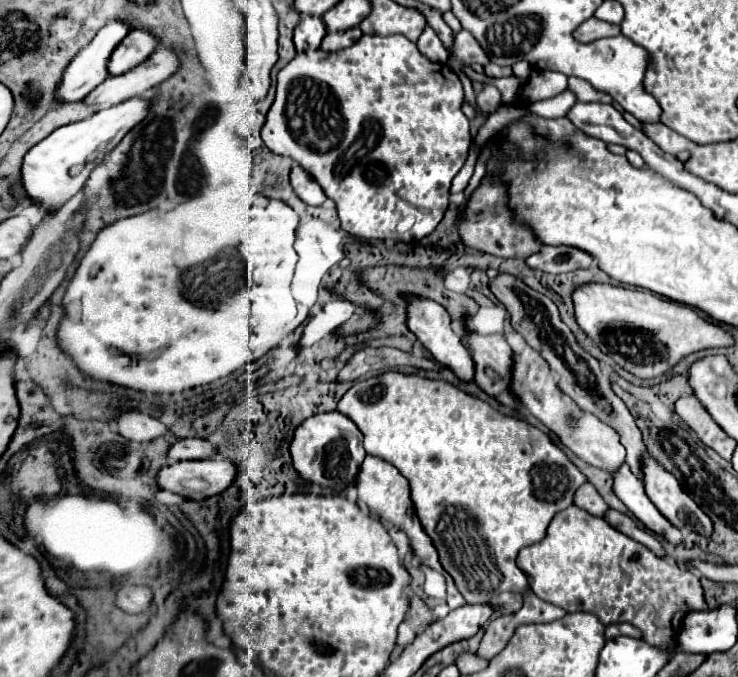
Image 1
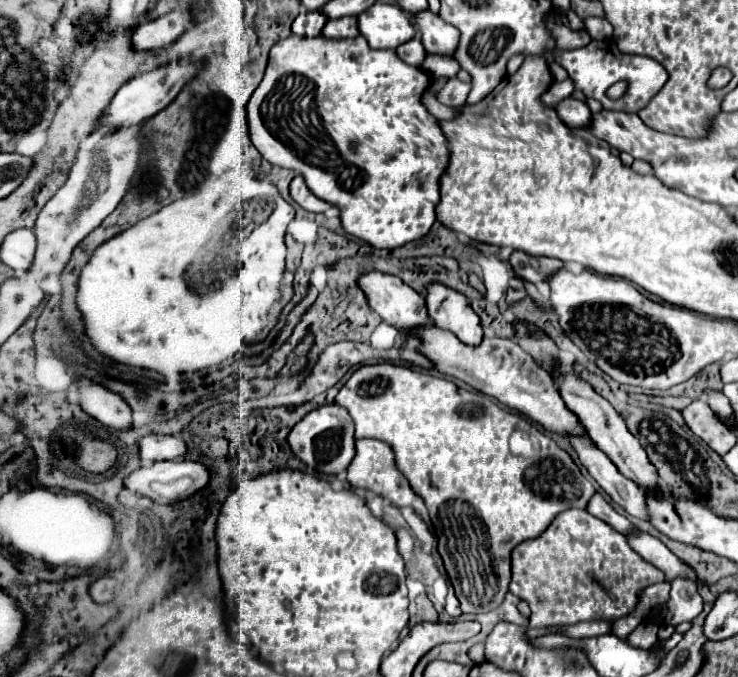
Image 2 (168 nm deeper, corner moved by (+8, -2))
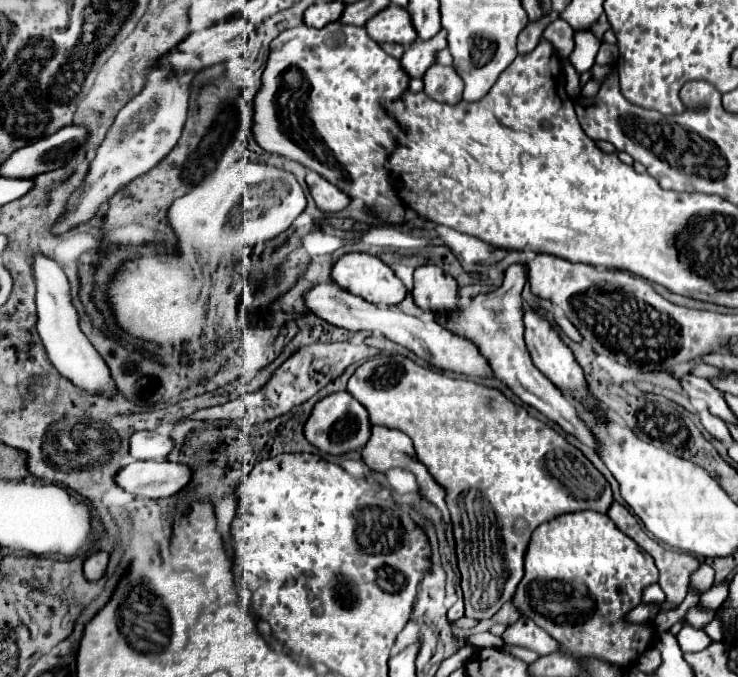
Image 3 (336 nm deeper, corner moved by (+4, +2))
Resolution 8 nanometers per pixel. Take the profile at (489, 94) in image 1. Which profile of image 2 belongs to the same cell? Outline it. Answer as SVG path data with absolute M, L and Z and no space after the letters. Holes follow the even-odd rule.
M450 77L444 87L438 91L438 101L448 107L460 107L462 99L466 99L470 93L470 85L462 83L458 77Z

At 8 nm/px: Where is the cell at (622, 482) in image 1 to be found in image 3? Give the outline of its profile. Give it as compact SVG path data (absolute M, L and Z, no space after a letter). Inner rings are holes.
M522 263L510 265L504 273L502 287L498 287L494 293L478 295L468 309L458 309L456 313L452 313L448 317L438 317L436 321L448 329L472 339L474 343L478 343L478 347L482 349L482 355L490 361L490 367L494 369L494 373L498 373L498 379L502 379L524 403L538 409L550 421L558 423L568 435L574 435L580 443L584 443L584 445L592 447L596 453L600 453L598 439L594 437L594 433L590 433L590 427L578 417L578 411L572 405L572 401L568 397L564 397L560 393L560 389L556 389L554 383L550 383L548 377L544 377L534 367L534 363L530 359L530 353L524 343L524 321L522 321L522 315L524 315L522 289L526 283L526 275L528 275L526 265L522 265Z

